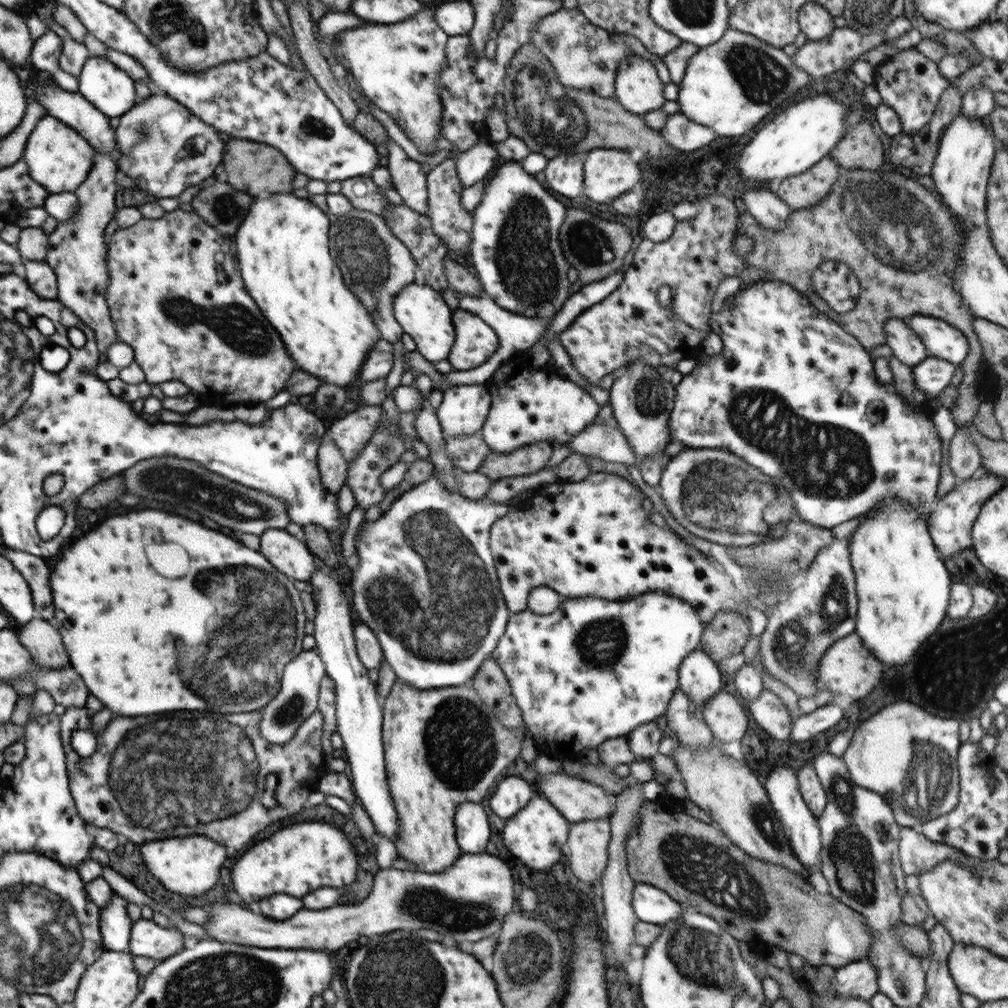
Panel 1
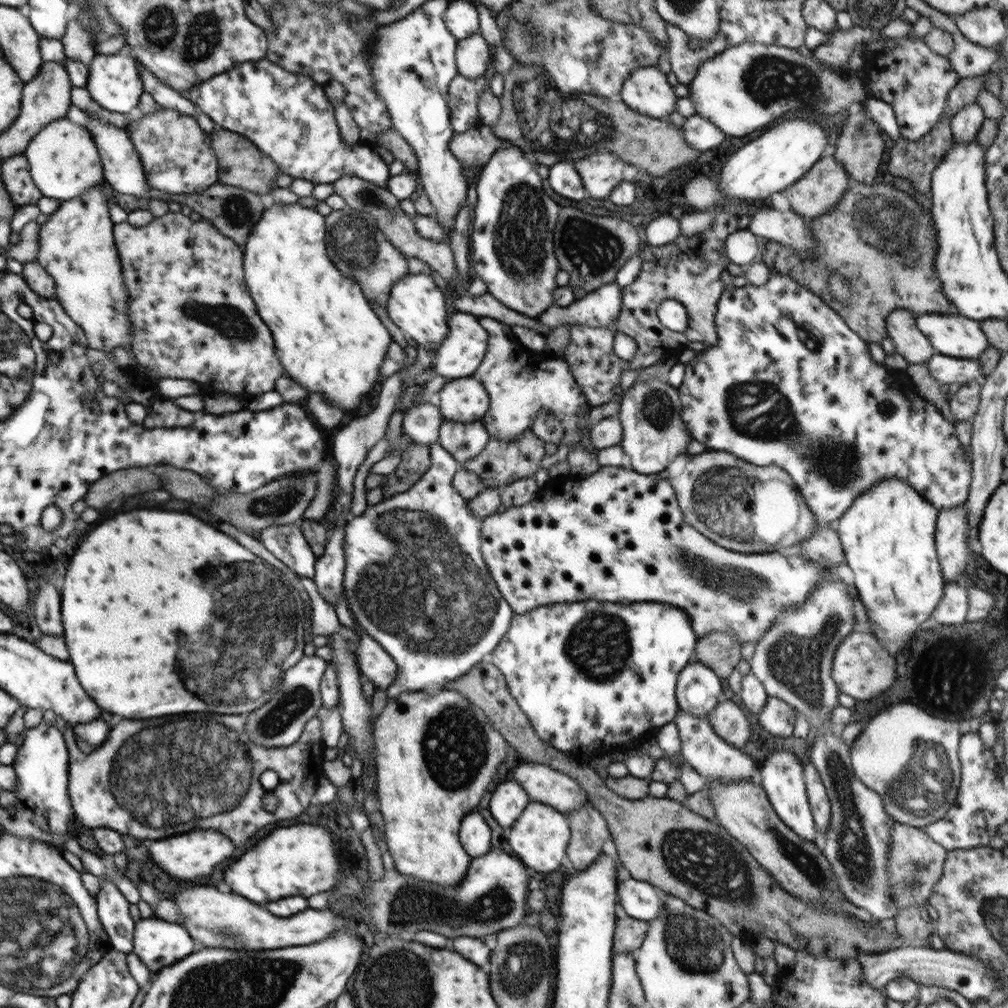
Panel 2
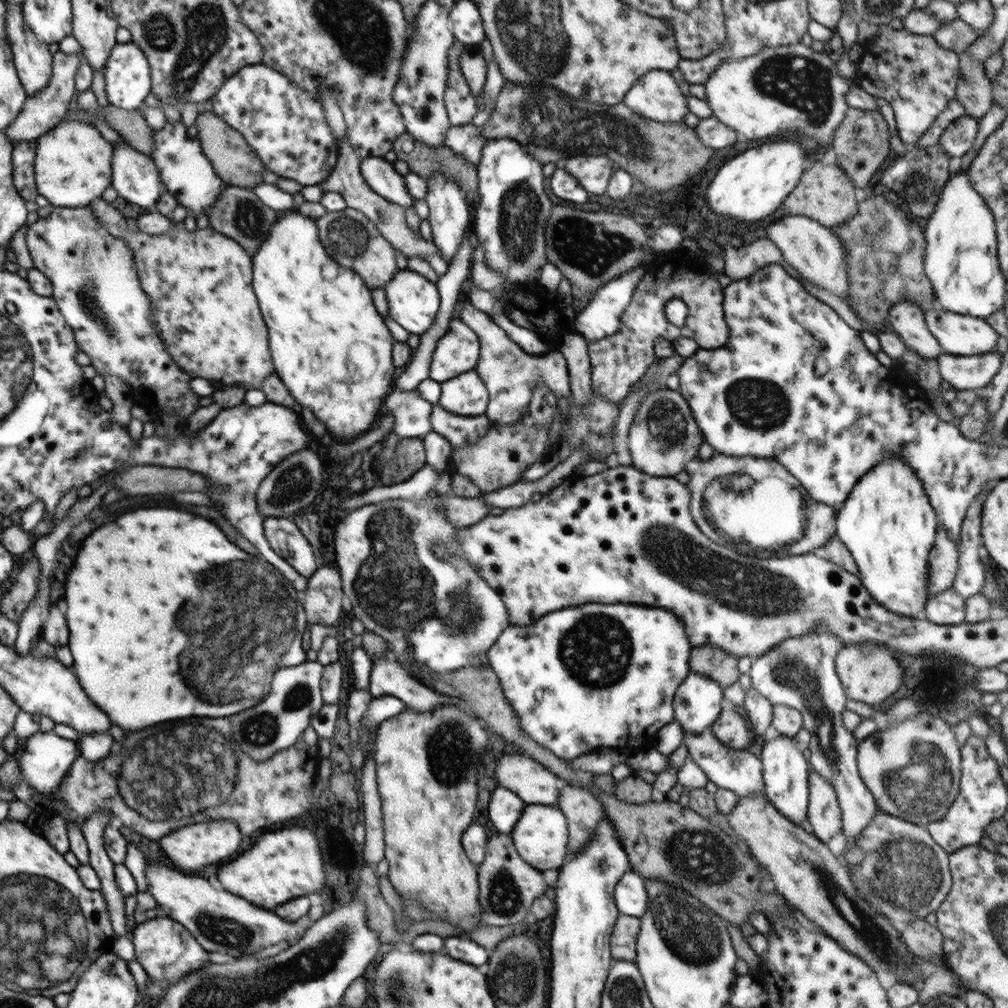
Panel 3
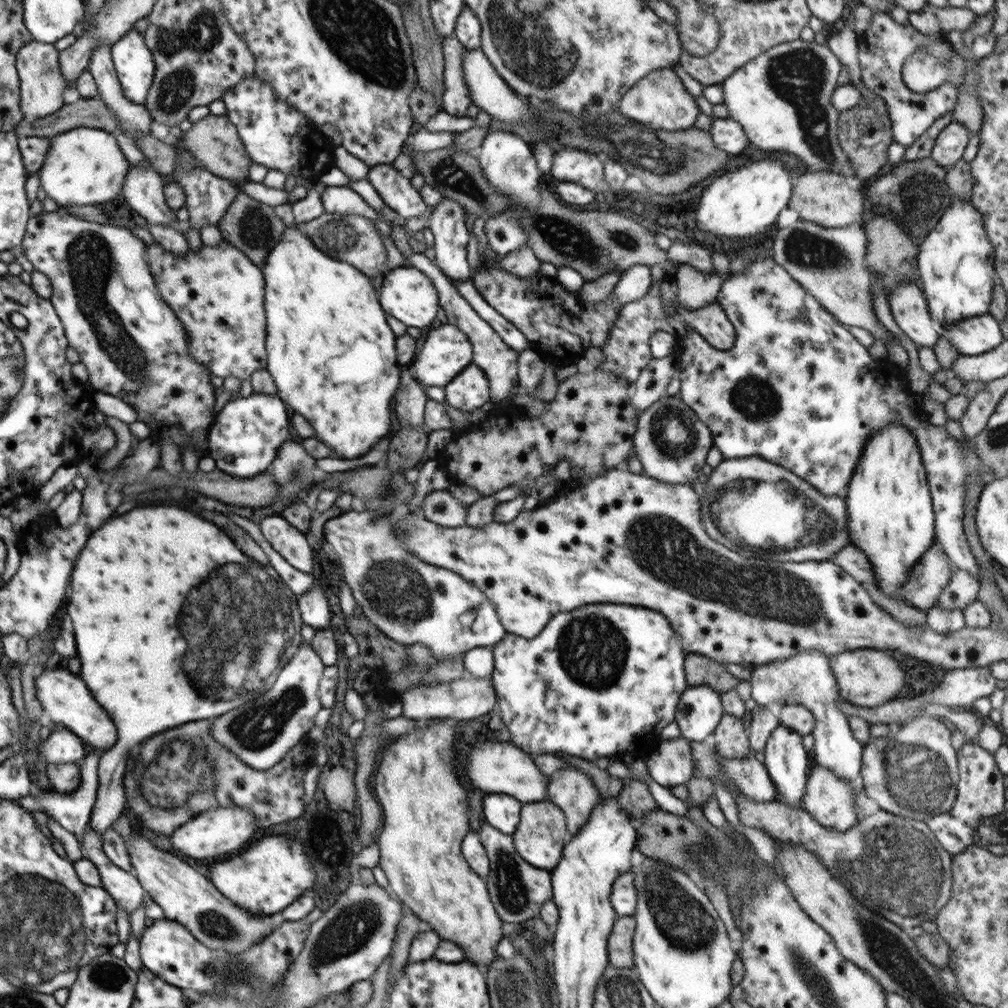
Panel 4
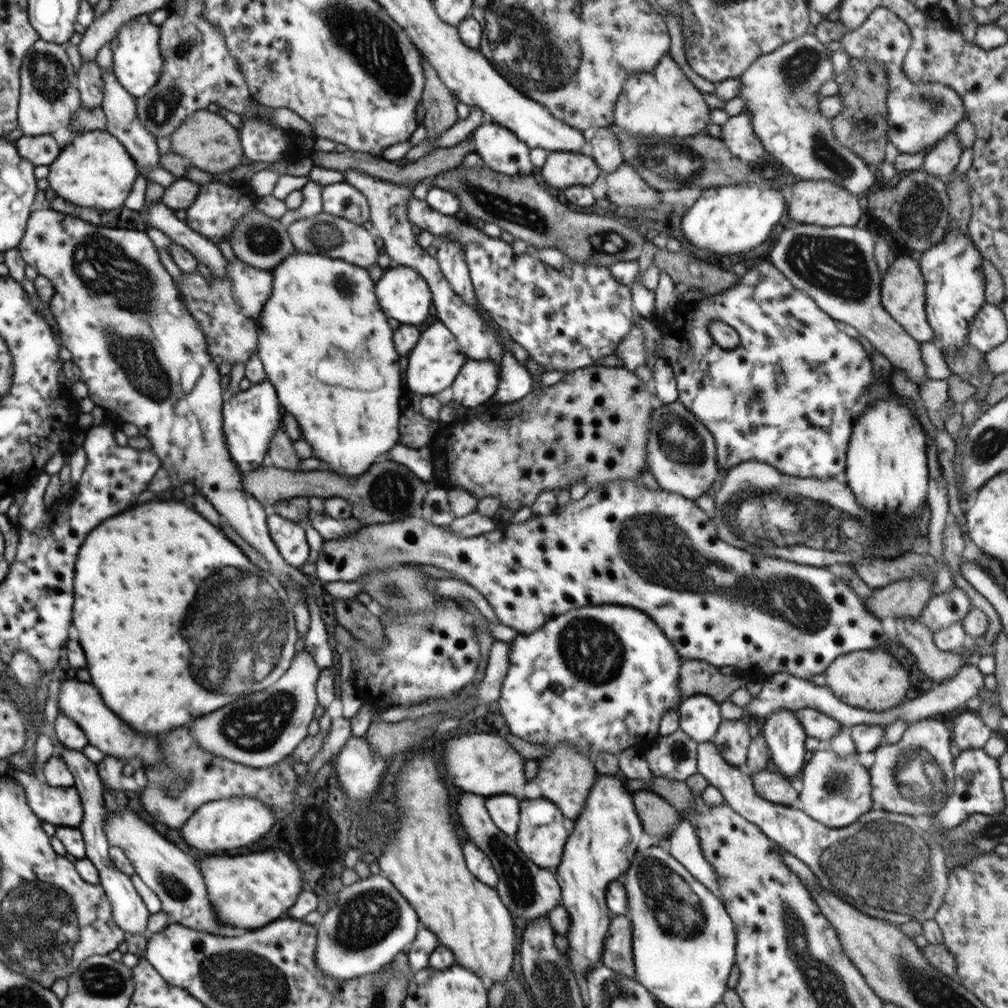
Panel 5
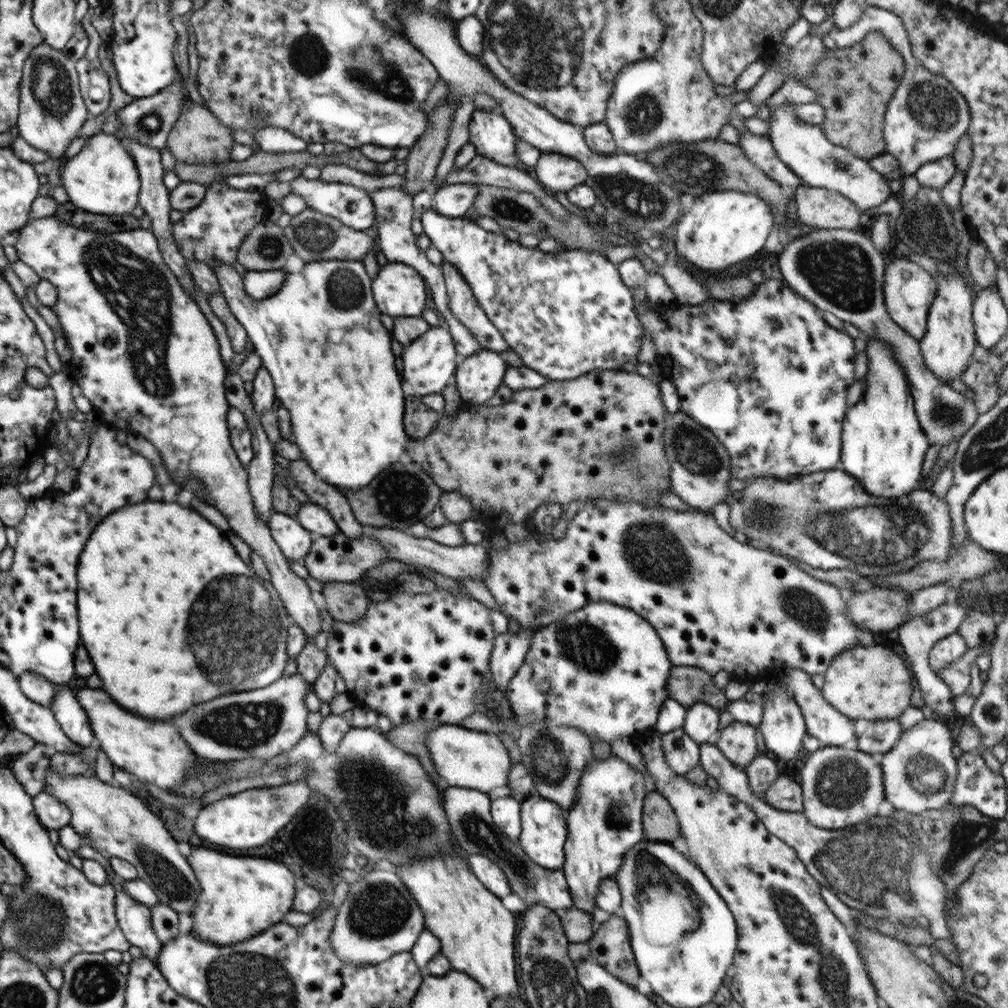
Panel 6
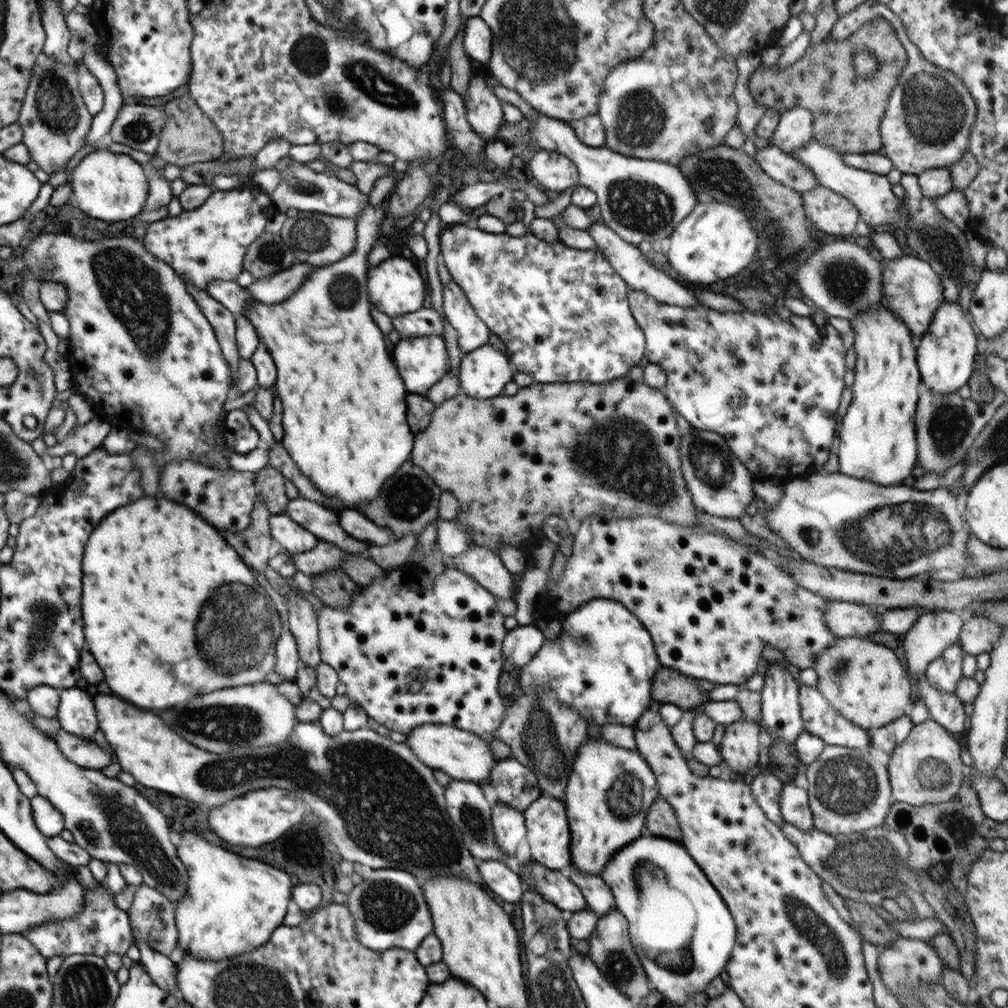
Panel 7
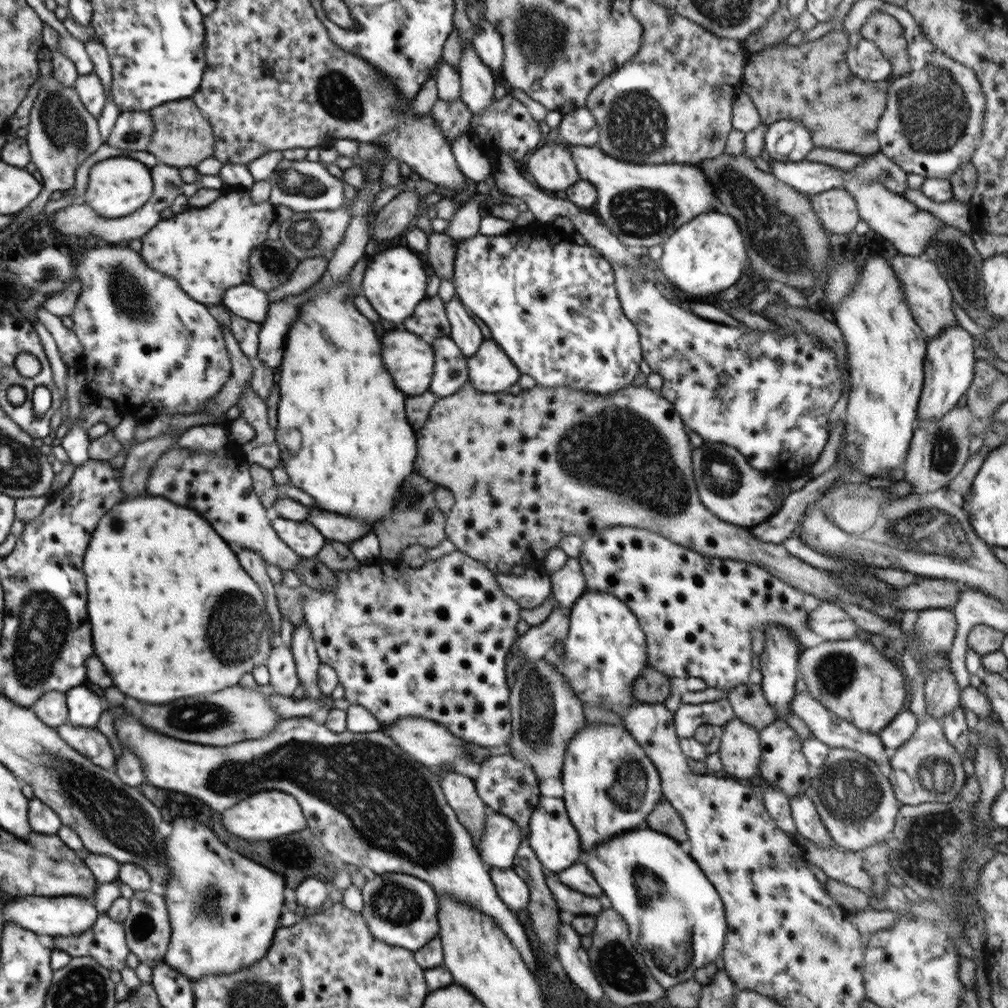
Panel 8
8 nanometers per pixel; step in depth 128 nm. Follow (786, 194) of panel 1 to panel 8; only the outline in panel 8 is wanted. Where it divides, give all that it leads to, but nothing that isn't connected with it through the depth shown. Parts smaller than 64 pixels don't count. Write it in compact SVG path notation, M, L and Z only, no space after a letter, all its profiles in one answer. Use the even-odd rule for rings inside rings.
M832 188L812 195L810 201L828 233L848 234L861 220L855 198L844 188Z

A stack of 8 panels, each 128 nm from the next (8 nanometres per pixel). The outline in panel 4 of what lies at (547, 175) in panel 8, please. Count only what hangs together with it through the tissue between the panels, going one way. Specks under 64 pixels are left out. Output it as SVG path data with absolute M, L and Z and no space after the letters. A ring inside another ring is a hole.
M555 149L552 159L553 180L574 182L592 189L605 178L601 155L578 149Z

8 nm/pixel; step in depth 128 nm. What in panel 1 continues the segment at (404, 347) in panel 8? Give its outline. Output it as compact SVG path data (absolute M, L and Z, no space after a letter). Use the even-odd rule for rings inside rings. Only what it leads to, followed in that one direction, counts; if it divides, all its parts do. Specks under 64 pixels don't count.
M455 309L452 320L455 339L447 361L454 371L476 369L498 350L497 334L479 315Z

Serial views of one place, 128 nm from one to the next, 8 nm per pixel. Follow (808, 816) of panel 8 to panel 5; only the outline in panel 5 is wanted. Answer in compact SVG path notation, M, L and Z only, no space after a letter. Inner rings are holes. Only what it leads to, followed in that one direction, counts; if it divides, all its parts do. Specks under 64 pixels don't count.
M772 769L750 774L756 792L774 804L792 805L799 797L798 785Z

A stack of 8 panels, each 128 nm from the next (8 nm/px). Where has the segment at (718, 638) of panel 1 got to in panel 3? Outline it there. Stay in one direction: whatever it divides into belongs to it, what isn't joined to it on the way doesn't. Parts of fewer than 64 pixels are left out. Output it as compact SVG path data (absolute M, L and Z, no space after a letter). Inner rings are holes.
M707 644L691 648L689 667L691 671L715 680L721 687L727 687L738 681L737 659L729 652Z

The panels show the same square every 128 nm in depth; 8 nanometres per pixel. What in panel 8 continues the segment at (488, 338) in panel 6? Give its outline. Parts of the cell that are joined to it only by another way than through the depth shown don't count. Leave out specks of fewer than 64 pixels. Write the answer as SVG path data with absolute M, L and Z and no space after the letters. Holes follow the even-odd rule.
M455 295L445 303L445 311L451 324L449 337L458 345L462 354L470 357L476 354L485 338L481 335L482 330L478 323L468 315L467 308L462 304L460 298Z

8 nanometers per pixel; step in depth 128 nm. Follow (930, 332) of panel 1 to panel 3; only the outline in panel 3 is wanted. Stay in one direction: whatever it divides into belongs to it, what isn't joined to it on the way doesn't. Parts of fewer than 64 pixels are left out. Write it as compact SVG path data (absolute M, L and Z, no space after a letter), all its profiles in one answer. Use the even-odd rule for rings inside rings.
M935 307L925 312L928 330L936 337L944 352L950 355L972 356L992 352L998 342L999 334L983 318L956 314Z

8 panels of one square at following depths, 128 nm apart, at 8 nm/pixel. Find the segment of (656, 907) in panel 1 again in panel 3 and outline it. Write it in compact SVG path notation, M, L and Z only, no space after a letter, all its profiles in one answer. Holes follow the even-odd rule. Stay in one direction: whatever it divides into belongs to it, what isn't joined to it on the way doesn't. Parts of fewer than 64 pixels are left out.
M634 870L623 874L616 883L614 898L621 914L640 918L648 906L647 881Z

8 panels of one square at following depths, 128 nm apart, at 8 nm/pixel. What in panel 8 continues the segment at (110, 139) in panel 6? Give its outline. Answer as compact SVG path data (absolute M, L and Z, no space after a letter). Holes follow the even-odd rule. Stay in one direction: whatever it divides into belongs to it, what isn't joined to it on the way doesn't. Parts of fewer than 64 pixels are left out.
M111 157L92 166L88 189L83 198L102 218L115 219L135 213L151 200L153 192L154 178L151 169L132 157Z

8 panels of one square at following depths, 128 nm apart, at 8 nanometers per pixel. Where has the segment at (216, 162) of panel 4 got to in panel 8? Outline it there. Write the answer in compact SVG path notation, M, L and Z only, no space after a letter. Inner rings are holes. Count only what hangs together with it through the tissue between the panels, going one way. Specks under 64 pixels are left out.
M189 99L168 102L151 109L150 115L155 120L155 132L147 151L154 154L159 163L176 168L196 167L202 160L215 153L215 136L212 136L210 123L203 112Z

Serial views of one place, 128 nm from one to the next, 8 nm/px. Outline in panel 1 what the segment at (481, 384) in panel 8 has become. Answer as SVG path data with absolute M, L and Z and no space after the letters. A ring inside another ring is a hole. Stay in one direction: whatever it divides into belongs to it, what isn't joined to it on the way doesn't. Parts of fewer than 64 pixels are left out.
M486 384L453 385L443 392L440 406L435 409L440 421L443 438L461 437L480 432L490 414L491 394Z

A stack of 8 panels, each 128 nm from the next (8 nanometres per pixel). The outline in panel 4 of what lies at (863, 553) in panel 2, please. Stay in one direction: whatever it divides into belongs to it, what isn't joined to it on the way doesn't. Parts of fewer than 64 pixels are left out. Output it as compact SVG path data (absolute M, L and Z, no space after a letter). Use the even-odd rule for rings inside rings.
M894 421L871 434L868 442L865 442L844 500L847 503L845 526L848 536L871 562L878 590L884 596L910 605L900 597L900 588L918 559L932 546L936 518L919 446L915 434L907 426Z

